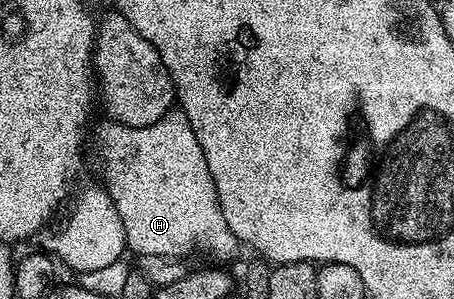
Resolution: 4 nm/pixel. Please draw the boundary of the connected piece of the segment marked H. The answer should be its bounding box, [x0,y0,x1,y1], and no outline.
[99,107,241,259]

